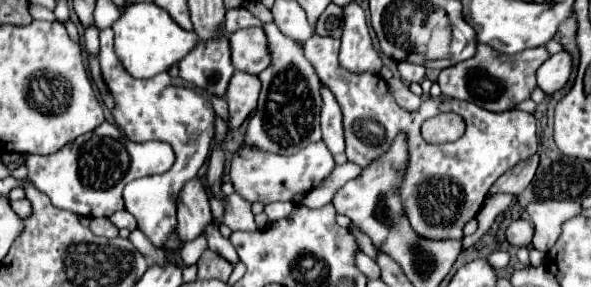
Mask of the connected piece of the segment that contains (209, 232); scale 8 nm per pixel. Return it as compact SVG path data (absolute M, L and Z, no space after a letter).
M207 226L205 236L207 236L207 240L209 240L209 248L211 248L215 254L223 256L223 258L225 258L227 262L231 262L233 266L239 262L239 256L235 254L235 246L233 246L227 238L223 238L215 226Z

